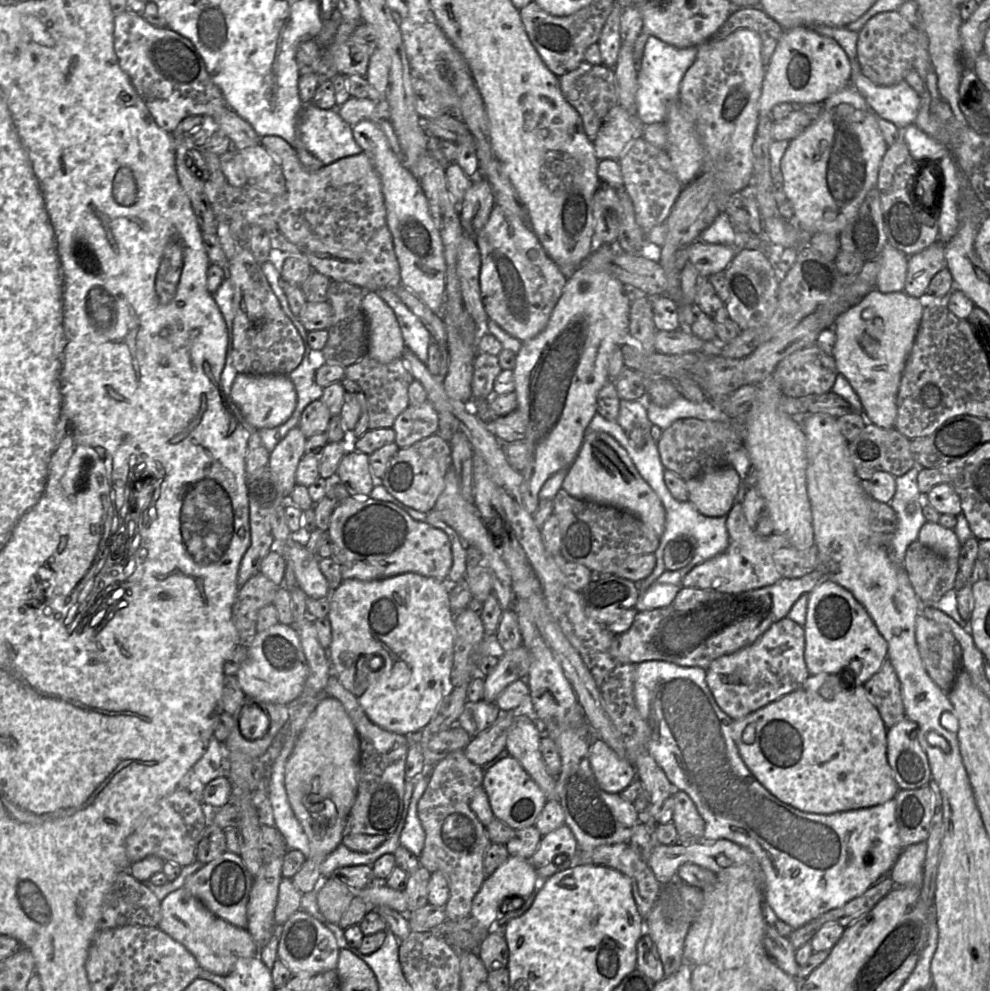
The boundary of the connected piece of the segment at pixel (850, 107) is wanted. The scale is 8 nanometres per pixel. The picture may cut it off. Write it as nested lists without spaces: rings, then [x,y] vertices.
[[[850,84],[828,97],[824,101],[823,112],[790,141],[781,160],[784,192],[792,203],[799,227],[813,235],[821,232],[839,235],[857,216],[867,193],[877,187],[880,166],[887,148],[877,115],[854,86]]]

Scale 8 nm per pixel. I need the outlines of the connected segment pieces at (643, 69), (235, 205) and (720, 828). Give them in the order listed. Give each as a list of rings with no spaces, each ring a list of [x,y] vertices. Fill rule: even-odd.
[[[649,36],[645,44],[643,57],[637,68],[637,115],[647,126],[654,122],[665,122],[668,107],[675,101],[680,101],[681,81],[694,63],[697,47],[676,48],[655,36]]]
[[[264,136],[261,144],[278,159],[282,167],[286,181],[285,194],[275,195],[249,183],[241,187],[230,185],[223,175],[219,156],[207,153],[204,159],[209,178],[204,183],[204,190],[217,221],[229,221],[234,215],[241,214],[250,225],[261,226],[268,233],[275,250],[275,261],[287,256],[282,254],[301,254],[308,259],[315,272],[322,273],[331,280],[352,283],[370,292],[402,285],[393,237],[386,220],[381,180],[370,157],[361,152],[324,165],[317,171],[309,171],[301,164],[295,149],[280,136]]]
[[[660,660],[637,663],[634,671],[633,693],[635,705],[640,715],[646,720],[650,727],[650,739],[648,742],[649,753],[655,759],[659,767],[665,772],[667,778],[675,788],[689,795],[705,821],[704,840],[702,841],[727,839],[746,848],[754,855],[764,874],[766,903],[770,906],[776,918],[789,924],[793,930],[799,929],[820,915],[832,909],[844,906],[847,902],[862,895],[881,878],[889,876],[892,867],[903,850],[896,820],[896,801],[894,798],[880,805],[828,815],[802,812],[780,801],[752,775],[740,757],[737,745],[732,737],[733,720],[724,713],[716,703],[706,683],[706,670],[701,667],[683,667]]]

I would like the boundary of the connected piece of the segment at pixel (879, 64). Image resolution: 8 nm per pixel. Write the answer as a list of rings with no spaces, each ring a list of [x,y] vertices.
[[[898,11],[882,12],[874,16],[859,32],[857,60],[863,74],[880,86],[892,86],[905,80],[914,68],[917,48],[917,28]]]

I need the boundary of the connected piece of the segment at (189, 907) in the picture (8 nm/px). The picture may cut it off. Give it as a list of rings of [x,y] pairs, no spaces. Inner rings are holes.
[[[184,887],[169,893],[160,901],[161,920],[158,928],[172,939],[182,944],[197,960],[199,966],[217,975],[229,974],[235,963],[242,958],[259,956],[260,948],[254,942],[247,929],[242,929],[214,915],[199,899],[191,895]]]

